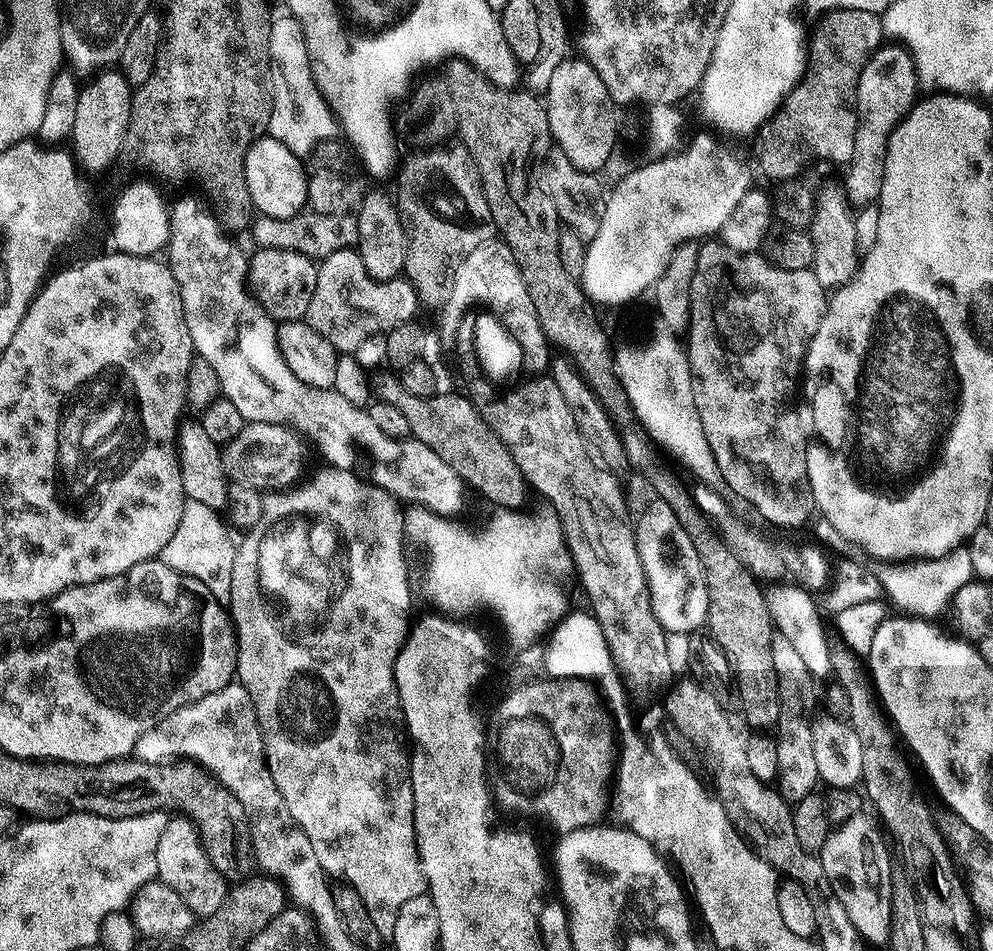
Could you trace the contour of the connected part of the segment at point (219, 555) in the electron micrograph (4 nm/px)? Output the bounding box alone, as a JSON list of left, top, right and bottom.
[158,499,237,602]

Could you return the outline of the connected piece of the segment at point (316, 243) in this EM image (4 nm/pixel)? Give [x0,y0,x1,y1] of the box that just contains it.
[250,143,370,262]

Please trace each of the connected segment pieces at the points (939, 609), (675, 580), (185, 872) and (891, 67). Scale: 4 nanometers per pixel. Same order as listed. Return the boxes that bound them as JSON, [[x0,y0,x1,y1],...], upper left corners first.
[[874,546,974,618],[634,498,707,634],[156,814,230,918],[842,42,918,205]]

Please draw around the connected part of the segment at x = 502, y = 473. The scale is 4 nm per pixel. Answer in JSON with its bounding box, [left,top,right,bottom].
[374,370,530,510]

